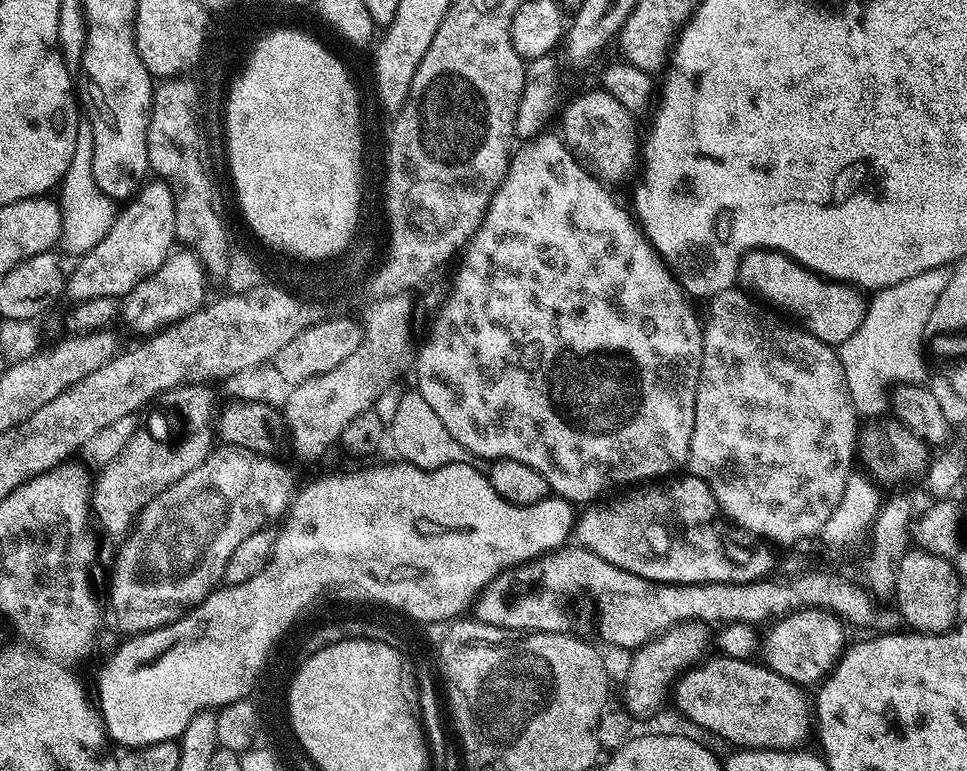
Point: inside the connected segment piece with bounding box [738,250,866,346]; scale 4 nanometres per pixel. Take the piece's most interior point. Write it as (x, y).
(830, 310)

